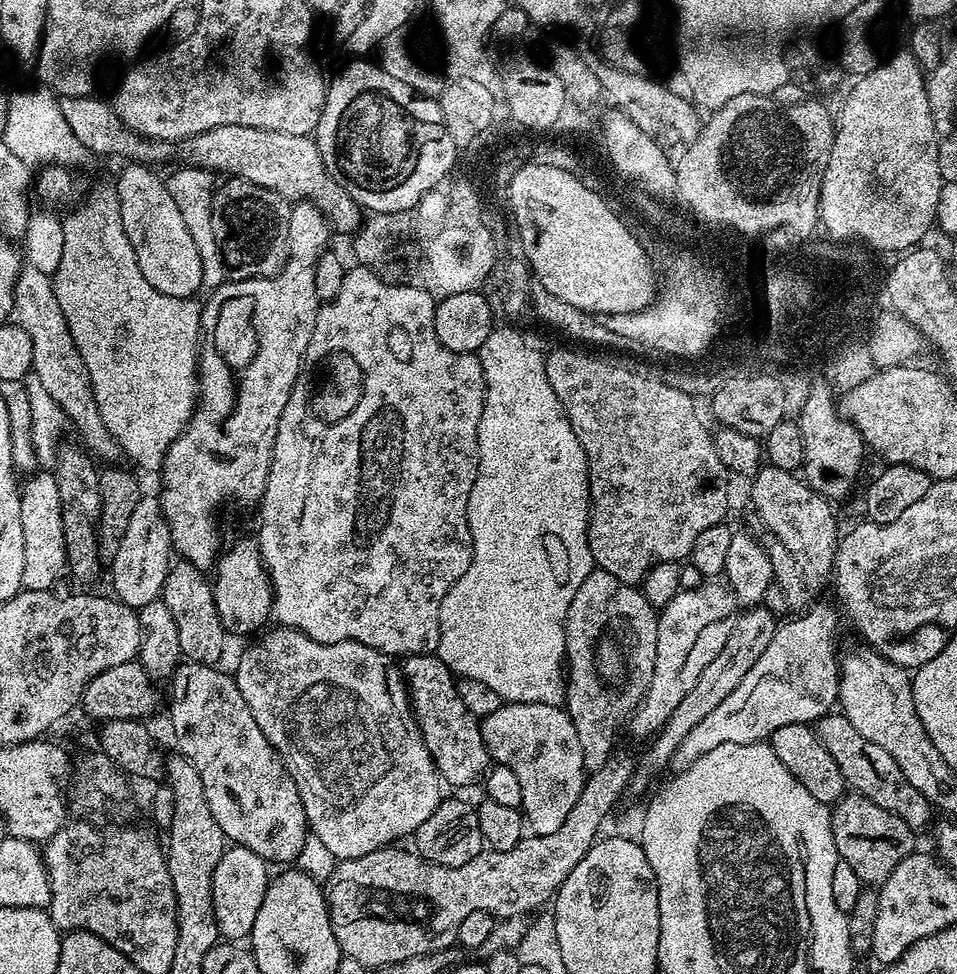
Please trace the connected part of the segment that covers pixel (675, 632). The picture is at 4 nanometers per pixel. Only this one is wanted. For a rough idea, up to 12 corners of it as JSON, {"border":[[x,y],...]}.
{"border":[[724,582],[659,609],[654,674],[626,725],[655,737],[726,645]]}

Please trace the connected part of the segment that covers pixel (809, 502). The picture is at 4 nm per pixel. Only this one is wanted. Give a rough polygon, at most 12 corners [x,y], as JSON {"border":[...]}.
{"border":[[761,467],[752,502],[804,579],[833,575],[842,531],[827,496]]}

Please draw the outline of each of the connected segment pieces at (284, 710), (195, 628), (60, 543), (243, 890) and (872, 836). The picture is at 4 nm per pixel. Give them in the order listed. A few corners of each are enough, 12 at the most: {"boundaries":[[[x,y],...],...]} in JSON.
{"boundaries":[[[276,626],[234,679],[337,861],[442,781],[401,665]],[[187,560],[166,574],[162,599],[181,657],[216,666],[226,629],[212,580]],[[55,475],[21,487],[25,591],[49,591],[67,563]],[[227,847],[212,879],[217,931],[251,935],[268,889],[267,861]],[[862,794],[831,814],[836,855],[883,884],[916,832]]]}

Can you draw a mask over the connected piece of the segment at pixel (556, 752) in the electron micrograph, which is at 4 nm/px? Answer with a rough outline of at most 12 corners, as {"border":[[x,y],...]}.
{"border":[[567,711],[480,720],[496,764],[514,770],[537,836],[554,834],[586,779]]}

